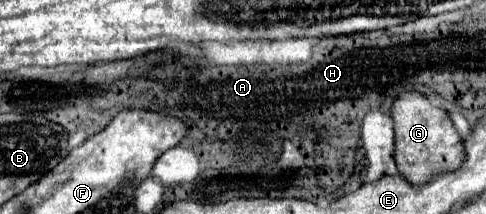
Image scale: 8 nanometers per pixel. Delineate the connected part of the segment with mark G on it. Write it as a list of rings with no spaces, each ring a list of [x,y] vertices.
[[[404,92],[392,106],[392,120],[396,132],[394,158],[398,172],[414,186],[434,180],[442,172],[454,172],[462,166],[466,152],[464,142],[454,128],[446,110],[434,106],[426,96],[418,92]]]

